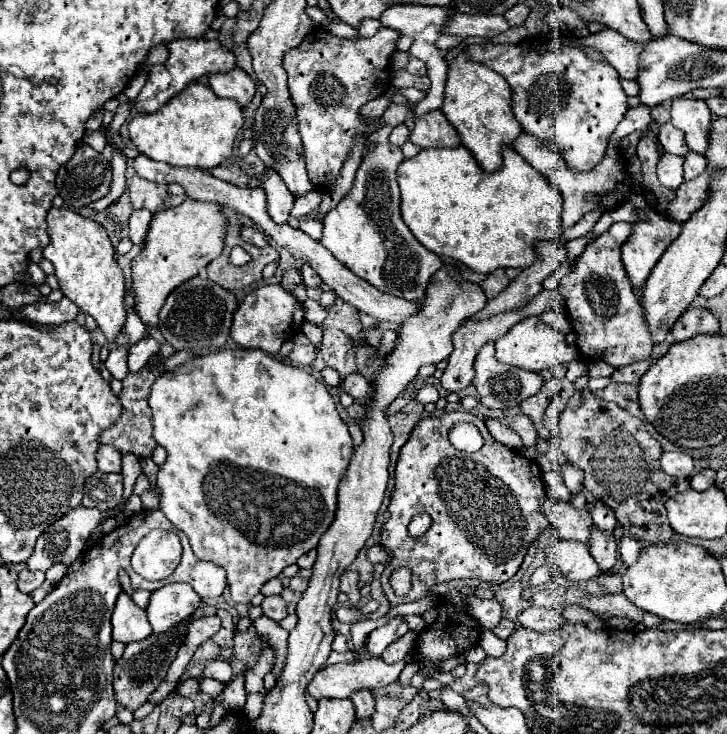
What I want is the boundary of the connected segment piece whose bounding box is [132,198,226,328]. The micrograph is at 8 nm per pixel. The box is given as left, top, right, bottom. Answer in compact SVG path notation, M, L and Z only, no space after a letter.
M186 198L180 206L154 214L144 238L144 248L132 260L134 310L146 328L158 326L158 312L178 284L198 276L198 272L206 268L210 260L220 256L224 236L226 220L218 204L204 204Z

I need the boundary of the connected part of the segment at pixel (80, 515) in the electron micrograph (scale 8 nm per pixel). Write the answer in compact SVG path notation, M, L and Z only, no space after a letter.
M76 506L72 512L66 512L60 520L56 520L54 524L50 524L38 538L36 542L36 548L32 552L32 556L26 560L26 568L32 572L32 570L48 570L52 564L56 562L62 562L62 564L70 564L74 562L82 550L86 548L86 540L90 538L92 530L102 522L104 518L104 512L96 510L96 508L84 508L84 506Z

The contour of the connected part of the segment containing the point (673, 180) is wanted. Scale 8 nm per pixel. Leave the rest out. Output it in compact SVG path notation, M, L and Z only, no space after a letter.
M662 154L658 162L658 178L664 186L668 188L678 188L684 182L684 172L682 172L684 158L672 156L672 154Z

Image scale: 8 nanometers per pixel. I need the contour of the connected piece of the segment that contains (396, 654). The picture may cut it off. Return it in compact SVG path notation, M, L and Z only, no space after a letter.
M410 630L408 634L404 634L400 640L392 642L384 652L382 652L382 660L392 664L392 662L398 662L398 660L404 660L404 656L416 646L416 640L418 640L418 632L416 630Z

